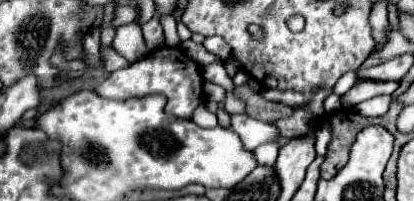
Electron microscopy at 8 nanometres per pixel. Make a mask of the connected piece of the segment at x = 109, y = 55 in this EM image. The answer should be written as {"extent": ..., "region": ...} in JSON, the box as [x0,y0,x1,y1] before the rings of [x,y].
{"extent":[100,46,128,72],"region":[[[100,46],[100,54],[102,54],[102,68],[106,72],[114,72],[128,66],[128,62],[112,46]]]}

